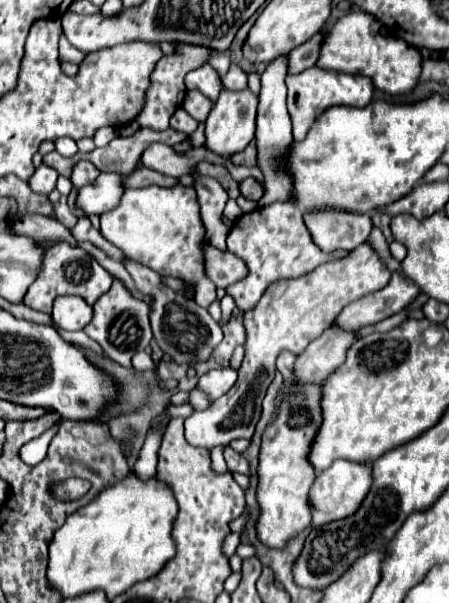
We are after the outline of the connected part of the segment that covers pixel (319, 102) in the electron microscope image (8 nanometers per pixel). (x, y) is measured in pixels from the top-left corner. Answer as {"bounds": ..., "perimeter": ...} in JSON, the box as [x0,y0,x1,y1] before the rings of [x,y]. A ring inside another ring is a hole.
{"bounds":[285,68,375,142],"perimeter":[[[311,68],[311,70],[303,70],[301,74],[287,76],[285,82],[287,82],[287,110],[293,122],[293,138],[297,142],[301,142],[307,136],[311,126],[319,120],[319,116],[327,108],[339,104],[367,106],[373,100],[373,92],[375,92],[375,86],[367,76],[351,76],[351,74],[331,72],[321,68]]]}

